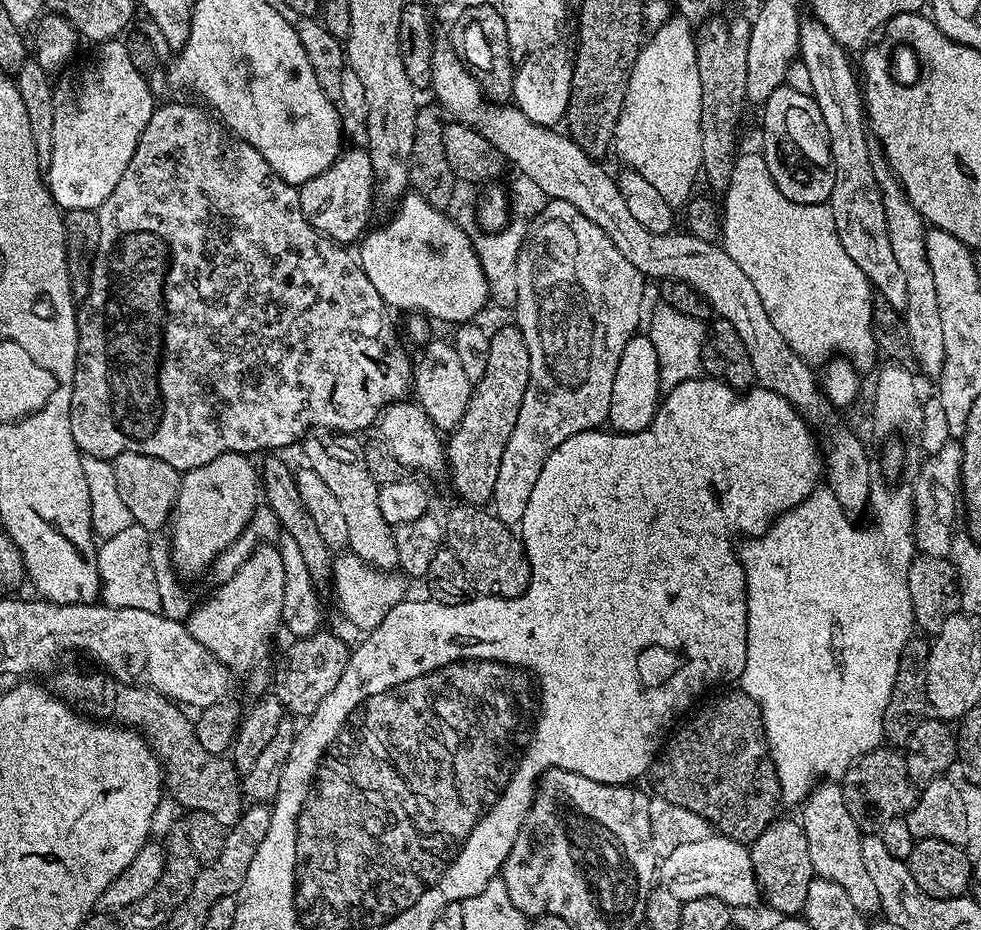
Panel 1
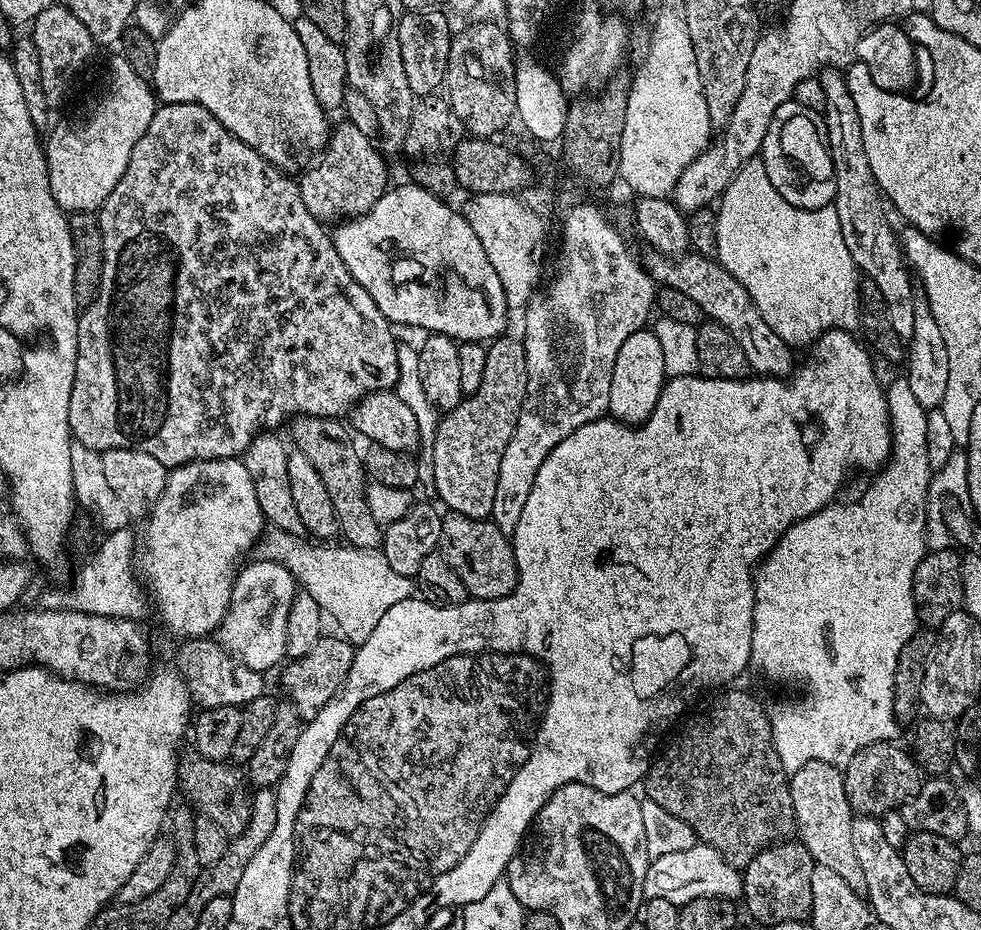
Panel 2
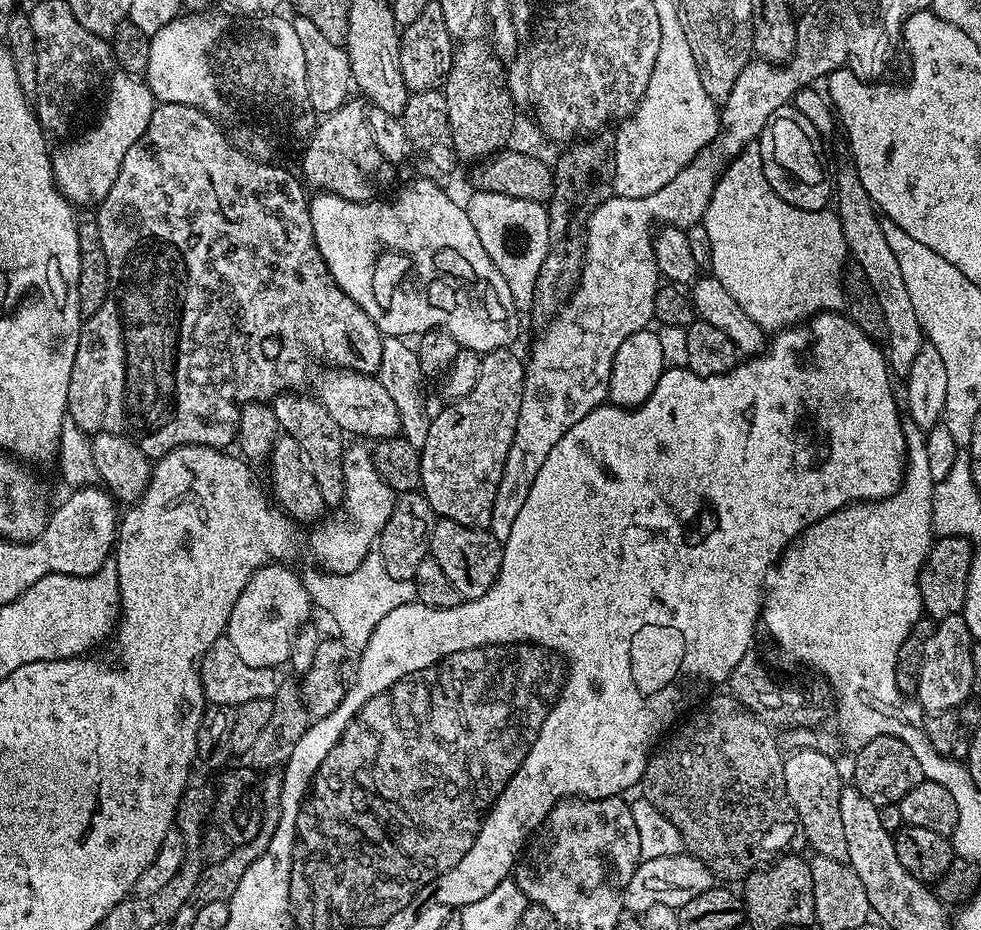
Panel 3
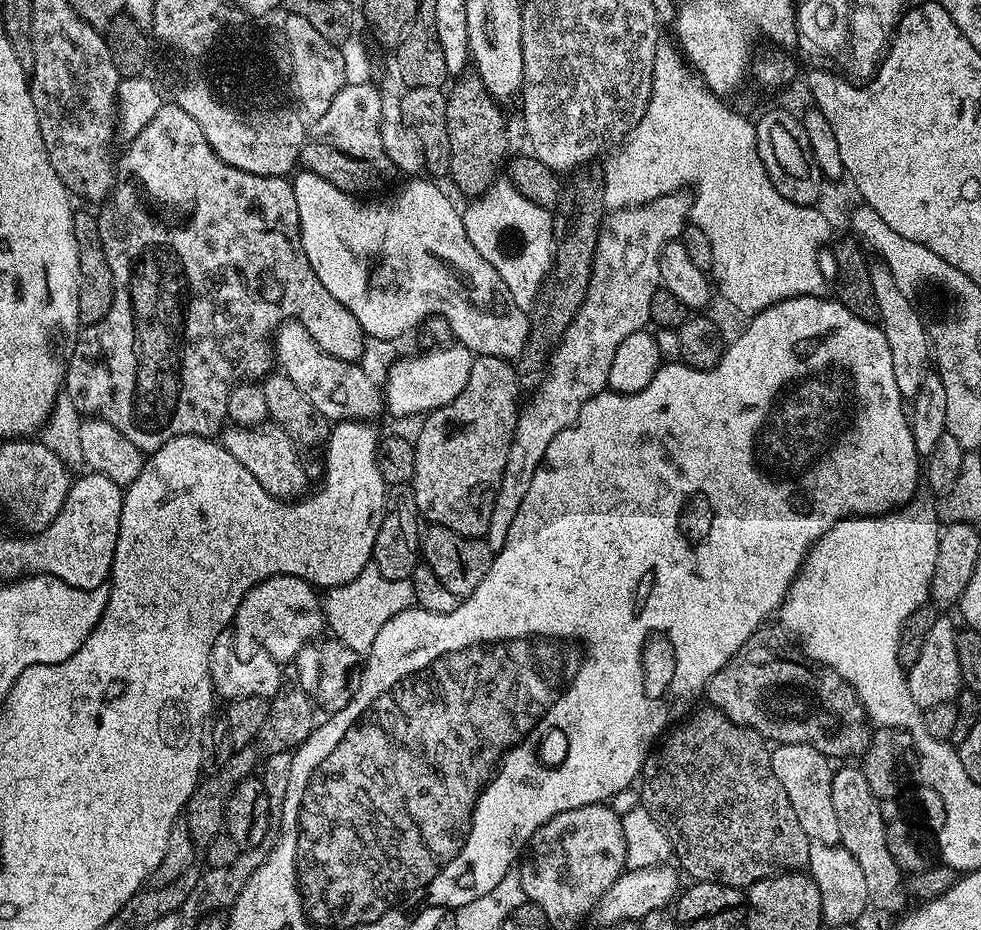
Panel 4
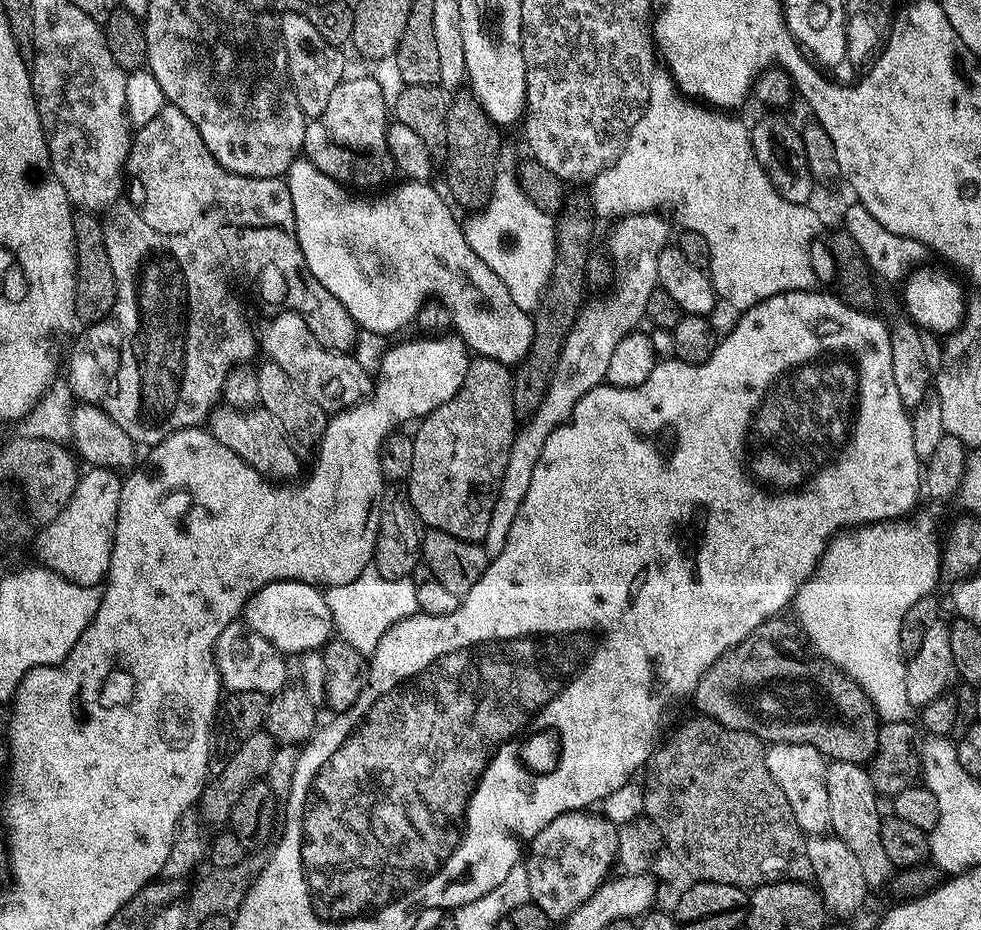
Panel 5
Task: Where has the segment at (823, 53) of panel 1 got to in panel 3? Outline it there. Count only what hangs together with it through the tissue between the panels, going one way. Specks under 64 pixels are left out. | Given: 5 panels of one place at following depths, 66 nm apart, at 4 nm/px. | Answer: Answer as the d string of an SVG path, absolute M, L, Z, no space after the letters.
M845 166L834 176L834 208L839 215L851 259L862 266L862 270L866 270L866 278L870 278L870 286L874 286L874 294L878 294L878 306L882 306L882 315L886 317L886 359L891 375L907 378L918 350L926 343L926 337L920 328L918 314L914 314L902 270L898 270L898 258L894 258L894 250L890 250L886 234L882 234L878 209L868 197L856 169L851 166Z

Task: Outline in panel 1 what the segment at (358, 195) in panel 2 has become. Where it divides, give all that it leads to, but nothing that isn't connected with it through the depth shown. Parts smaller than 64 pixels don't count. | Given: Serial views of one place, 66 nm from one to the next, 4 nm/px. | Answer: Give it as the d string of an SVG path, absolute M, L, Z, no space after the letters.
M363 147L341 151L340 157L326 171L299 185L302 214L314 230L337 244L355 245L369 227L368 219L372 216L376 199L376 181L374 166Z

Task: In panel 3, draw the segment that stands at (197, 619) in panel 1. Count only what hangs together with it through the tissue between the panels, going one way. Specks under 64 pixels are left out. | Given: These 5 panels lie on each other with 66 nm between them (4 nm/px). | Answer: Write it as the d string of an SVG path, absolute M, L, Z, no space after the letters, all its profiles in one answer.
M273 562L266 565L265 568L259 568L250 578L250 582L246 582L246 590L242 590L242 594L238 594L238 602L234 602L234 610L228 619L226 639L232 643L234 650L242 658L242 662L246 662L246 666L276 670L279 669L279 664L287 665L292 637L295 636L301 625L309 623L308 611L312 612L314 608L312 599L308 597L303 588L301 577L296 572L292 573L288 568L291 567L280 562Z

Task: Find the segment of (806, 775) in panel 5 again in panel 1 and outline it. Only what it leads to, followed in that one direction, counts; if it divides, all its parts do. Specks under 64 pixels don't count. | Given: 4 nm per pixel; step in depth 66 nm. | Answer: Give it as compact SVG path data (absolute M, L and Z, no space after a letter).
M821 782L813 788L812 793L802 805L802 823L806 842L810 846L810 862L812 871L819 879L838 882L842 890L850 897L850 902L858 906L865 914L880 912L880 899L874 882L862 863L862 830L850 818L850 810L846 810L846 798L843 787L836 782Z

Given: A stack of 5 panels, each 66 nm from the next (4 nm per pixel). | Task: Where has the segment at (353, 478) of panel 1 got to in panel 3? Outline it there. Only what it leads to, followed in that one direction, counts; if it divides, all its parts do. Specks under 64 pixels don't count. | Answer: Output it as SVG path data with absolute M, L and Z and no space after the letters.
M299 391L284 392L271 401L274 418L280 424L283 435L294 438L300 451L314 474L314 482L318 490L322 490L322 498L329 505L341 503L344 495L344 450L346 447L345 433L340 431L338 422L330 418L330 414L321 406L320 401L311 395L300 396Z

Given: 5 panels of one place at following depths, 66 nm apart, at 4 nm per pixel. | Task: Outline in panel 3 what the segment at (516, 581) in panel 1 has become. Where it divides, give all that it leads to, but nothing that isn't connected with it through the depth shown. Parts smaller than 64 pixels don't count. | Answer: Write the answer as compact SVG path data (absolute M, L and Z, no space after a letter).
M437 519L428 539L430 558L442 566L442 574L450 578L450 586L458 590L464 600L476 600L498 578L504 553L501 541L492 537L491 531L483 528L467 528L453 520Z

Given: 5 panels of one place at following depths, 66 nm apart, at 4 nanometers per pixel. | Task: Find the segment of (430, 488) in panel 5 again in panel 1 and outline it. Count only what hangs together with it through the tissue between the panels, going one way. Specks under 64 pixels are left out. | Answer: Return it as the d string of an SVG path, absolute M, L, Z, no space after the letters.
M508 322L505 328L491 333L486 374L475 381L465 416L446 440L446 464L461 501L473 506L484 506L491 501L494 482L498 482L498 466L502 466L502 450L506 450L510 434L514 434L529 382L530 350L526 350L526 338L515 323Z

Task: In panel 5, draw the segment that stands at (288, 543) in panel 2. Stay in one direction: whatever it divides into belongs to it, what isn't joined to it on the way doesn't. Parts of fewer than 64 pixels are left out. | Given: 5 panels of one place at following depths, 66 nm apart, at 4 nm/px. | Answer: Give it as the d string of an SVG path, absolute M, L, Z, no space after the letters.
M368 565L354 582L327 589L325 596L337 637L365 656L370 656L390 628L419 611L416 585L409 577L396 580L382 578L376 567Z

